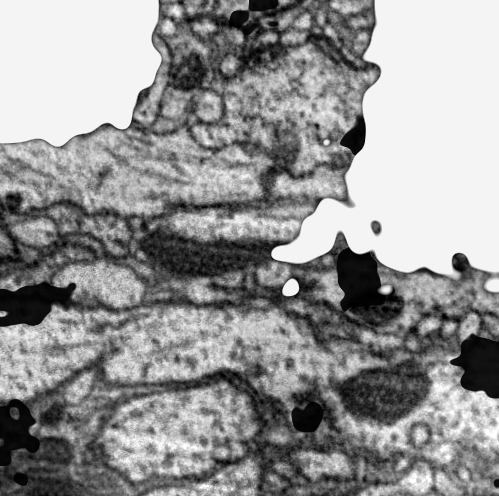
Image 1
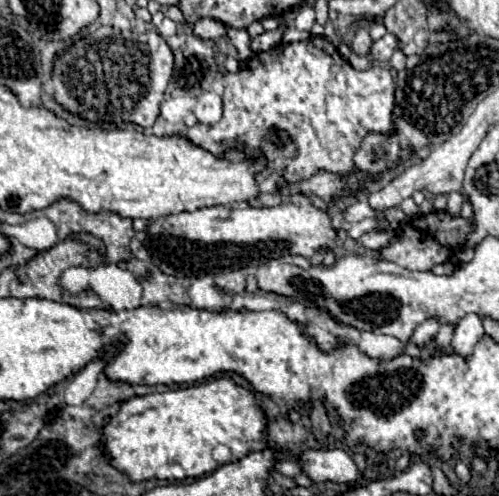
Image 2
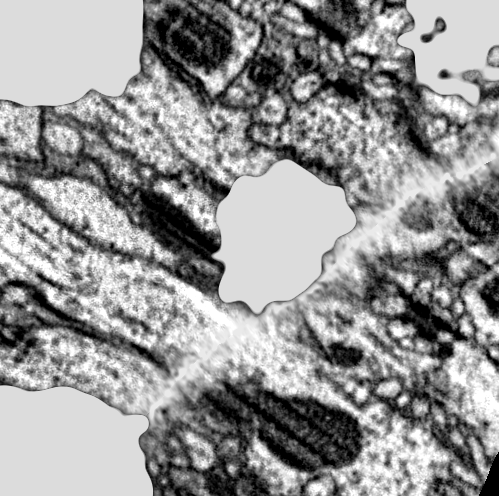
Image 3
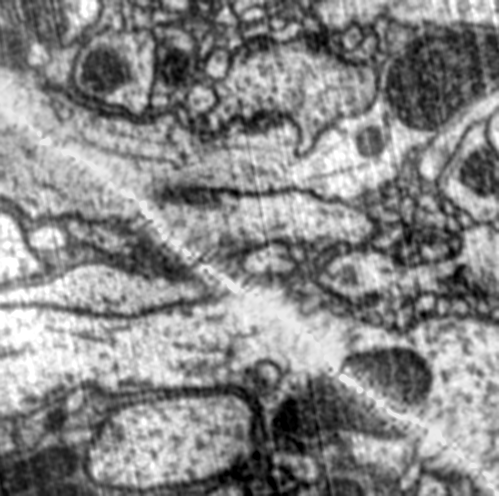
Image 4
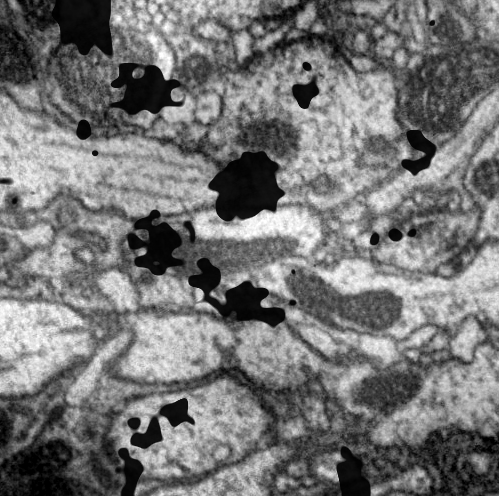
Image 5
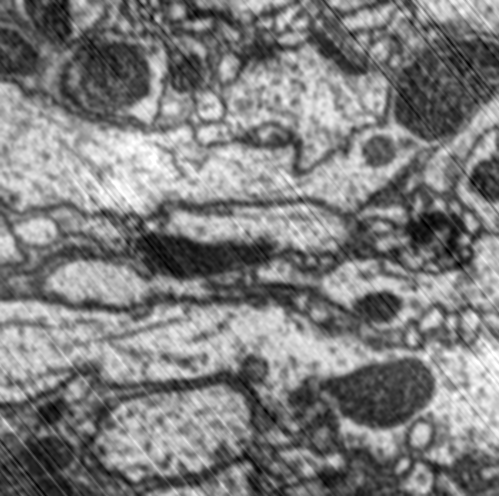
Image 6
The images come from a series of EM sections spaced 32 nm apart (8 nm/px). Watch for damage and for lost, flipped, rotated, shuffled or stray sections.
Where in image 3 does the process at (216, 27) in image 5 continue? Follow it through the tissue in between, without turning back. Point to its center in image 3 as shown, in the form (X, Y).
(309, 32)

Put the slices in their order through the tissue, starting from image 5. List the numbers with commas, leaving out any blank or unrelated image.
5, 2, 1, 6, 3, 4

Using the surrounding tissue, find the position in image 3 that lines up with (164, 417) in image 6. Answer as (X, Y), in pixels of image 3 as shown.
(85, 362)

